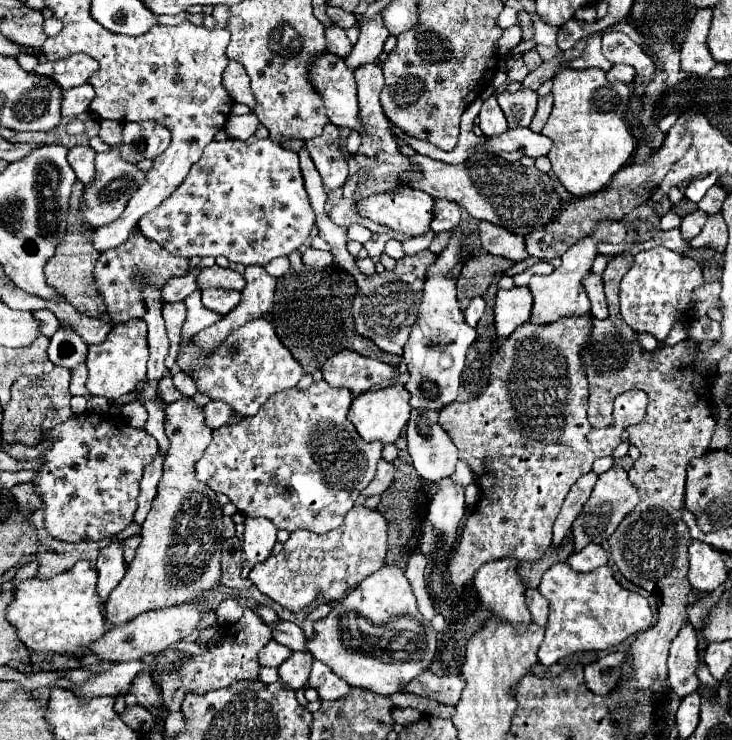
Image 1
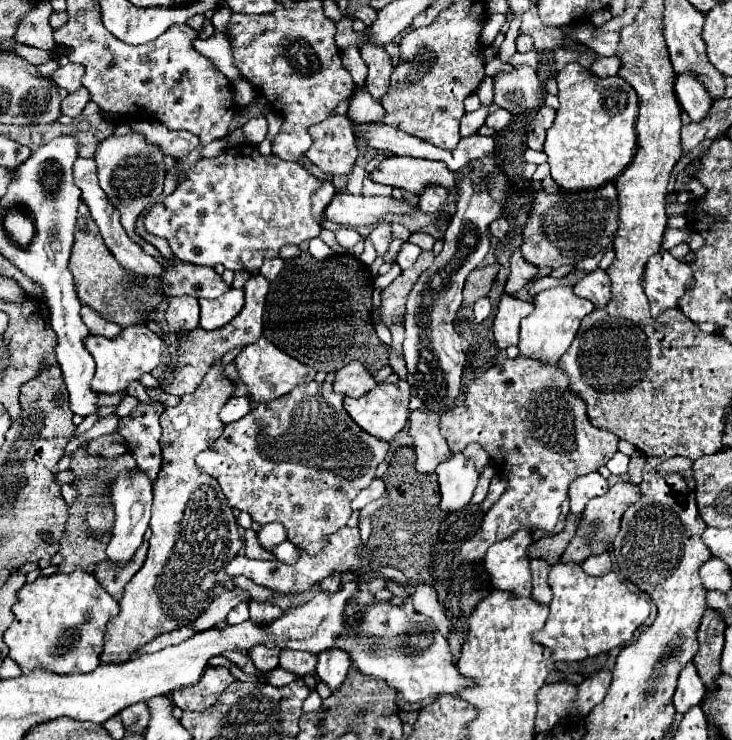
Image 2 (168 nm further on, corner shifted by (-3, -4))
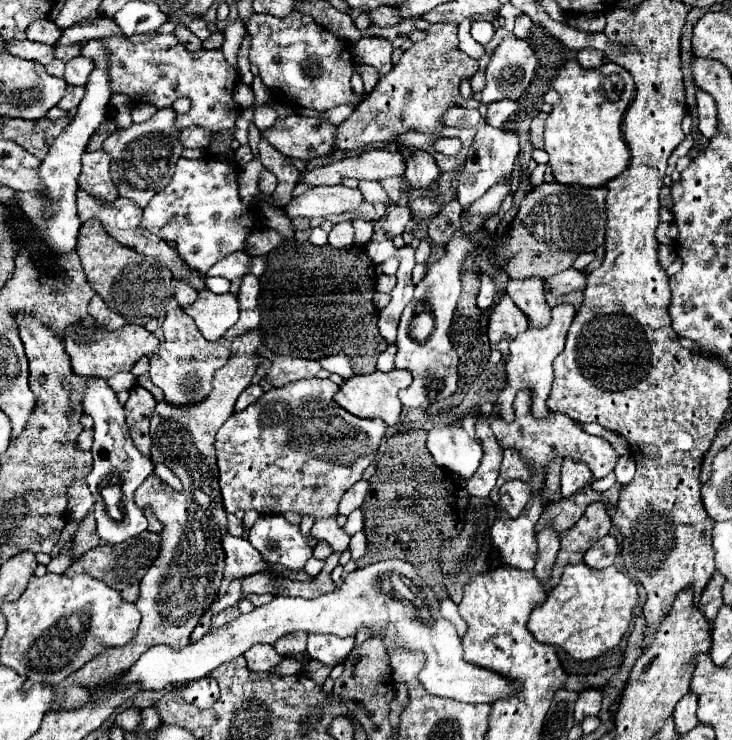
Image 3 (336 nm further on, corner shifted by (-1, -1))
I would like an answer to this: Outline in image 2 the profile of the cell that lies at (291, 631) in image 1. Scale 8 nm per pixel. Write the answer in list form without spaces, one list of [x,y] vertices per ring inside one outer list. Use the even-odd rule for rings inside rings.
[[[250,601],[250,619],[254,623],[260,623],[260,625],[270,625],[274,623],[276,619],[280,619],[284,615],[284,611],[272,603],[256,603],[256,601]]]

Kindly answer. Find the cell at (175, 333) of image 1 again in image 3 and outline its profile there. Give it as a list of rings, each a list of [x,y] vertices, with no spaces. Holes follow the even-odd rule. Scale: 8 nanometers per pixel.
[[[178,282],[176,286],[176,300],[178,300],[178,306],[188,306],[196,300],[198,292],[190,286],[190,284],[184,284],[184,282]]]

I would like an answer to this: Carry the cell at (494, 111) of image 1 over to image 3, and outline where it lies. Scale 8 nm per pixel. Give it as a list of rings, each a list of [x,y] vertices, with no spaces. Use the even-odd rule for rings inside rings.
[[[500,100],[500,102],[492,102],[488,104],[488,112],[486,112],[486,124],[500,128],[514,112],[518,110],[518,102],[514,100]]]

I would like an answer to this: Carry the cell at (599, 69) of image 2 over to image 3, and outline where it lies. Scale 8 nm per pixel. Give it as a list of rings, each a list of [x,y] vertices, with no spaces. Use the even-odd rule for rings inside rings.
[[[586,48],[586,50],[580,50],[576,58],[578,58],[582,68],[598,68],[598,66],[602,66],[604,52],[596,52],[592,48]]]

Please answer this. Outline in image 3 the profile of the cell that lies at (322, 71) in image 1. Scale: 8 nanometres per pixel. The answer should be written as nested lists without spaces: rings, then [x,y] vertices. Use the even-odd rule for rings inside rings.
[[[442,138],[442,140],[434,142],[434,148],[436,148],[436,152],[442,152],[446,156],[456,156],[460,152],[462,144],[456,138]]]

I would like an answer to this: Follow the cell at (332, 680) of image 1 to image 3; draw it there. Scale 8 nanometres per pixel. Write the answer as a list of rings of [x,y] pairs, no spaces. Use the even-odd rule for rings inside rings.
[[[310,634],[308,636],[308,656],[320,660],[322,664],[342,662],[354,648],[354,638],[338,638],[332,634]]]

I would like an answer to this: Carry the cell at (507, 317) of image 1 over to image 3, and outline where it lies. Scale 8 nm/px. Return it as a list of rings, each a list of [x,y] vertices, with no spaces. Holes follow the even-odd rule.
[[[502,296],[498,306],[488,316],[488,340],[490,348],[502,354],[502,362],[510,358],[508,344],[528,328],[528,320],[524,312],[512,302],[510,296]]]

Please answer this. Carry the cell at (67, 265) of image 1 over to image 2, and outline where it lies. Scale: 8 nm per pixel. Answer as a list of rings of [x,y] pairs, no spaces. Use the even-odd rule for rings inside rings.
[[[80,203],[76,241],[72,247],[68,269],[74,277],[74,285],[76,285],[80,303],[92,307],[106,321],[114,321],[120,327],[134,325],[140,319],[152,321],[156,317],[156,311],[162,305],[162,297],[158,297],[154,291],[154,285],[156,285],[154,281],[150,283],[148,279],[138,279],[138,277],[130,275],[126,269],[122,269],[122,265],[114,259],[114,255],[110,255],[108,247],[104,245],[104,239],[100,237],[100,231],[96,229],[94,219],[90,217],[86,203]]]

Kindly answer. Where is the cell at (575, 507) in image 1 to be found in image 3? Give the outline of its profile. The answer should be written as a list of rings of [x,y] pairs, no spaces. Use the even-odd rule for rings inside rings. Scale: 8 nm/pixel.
[[[570,458],[562,462],[562,496],[572,496],[588,482],[592,482],[592,472],[584,462],[574,462]]]

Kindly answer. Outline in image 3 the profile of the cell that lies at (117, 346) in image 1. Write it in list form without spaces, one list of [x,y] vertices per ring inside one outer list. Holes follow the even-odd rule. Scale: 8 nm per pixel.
[[[84,316],[64,332],[66,352],[72,358],[72,372],[78,376],[96,376],[96,378],[110,378],[116,372],[130,372],[138,358],[154,356],[158,352],[158,338],[148,332],[144,326],[126,324],[124,328],[110,332],[100,326],[92,316]]]

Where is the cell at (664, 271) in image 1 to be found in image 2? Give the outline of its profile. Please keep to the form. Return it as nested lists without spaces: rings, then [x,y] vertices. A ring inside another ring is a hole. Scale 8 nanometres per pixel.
[[[658,251],[646,263],[642,287],[650,303],[650,313],[656,319],[660,313],[678,307],[678,299],[690,289],[694,275],[690,265],[674,259],[668,251]]]

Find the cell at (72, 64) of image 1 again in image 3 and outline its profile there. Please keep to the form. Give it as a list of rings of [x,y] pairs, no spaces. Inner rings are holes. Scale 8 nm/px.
[[[78,56],[78,58],[72,58],[70,62],[66,62],[64,80],[72,86],[84,86],[88,82],[90,72],[92,72],[92,60]]]

